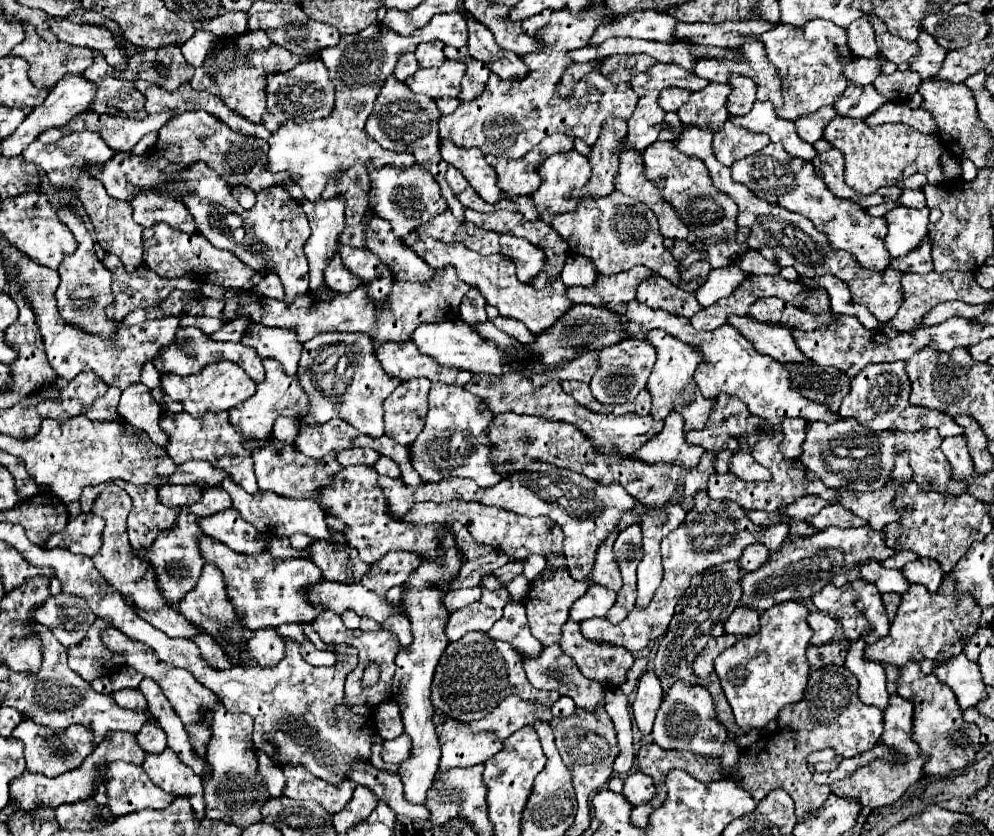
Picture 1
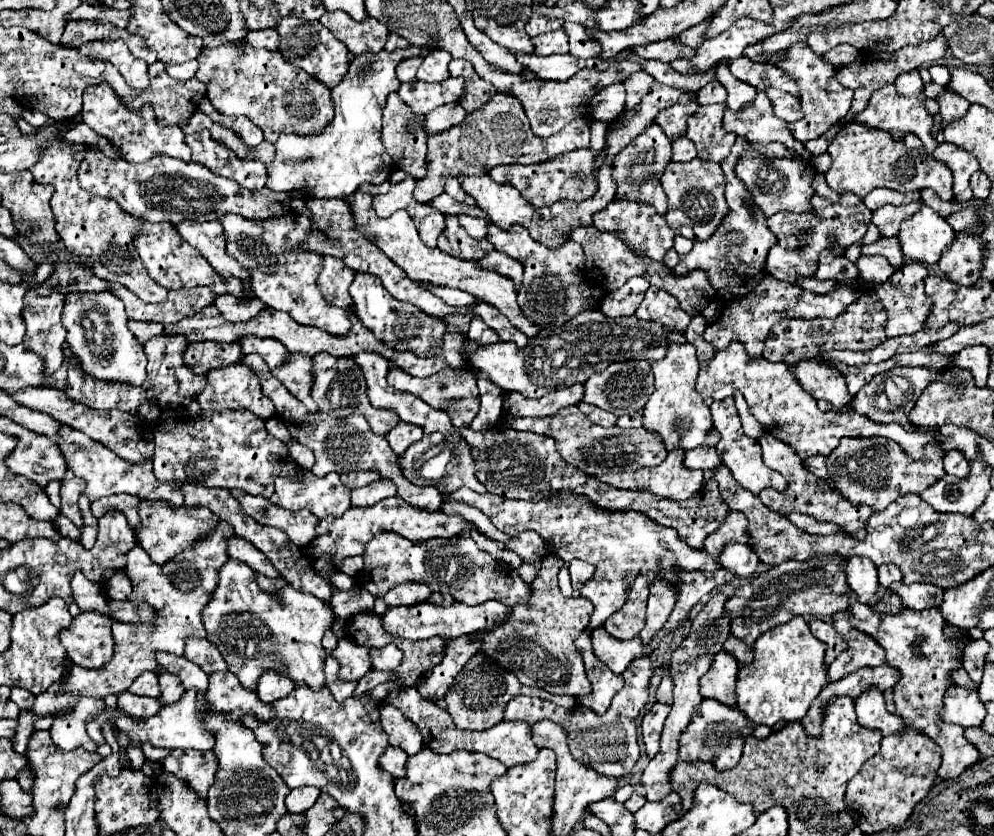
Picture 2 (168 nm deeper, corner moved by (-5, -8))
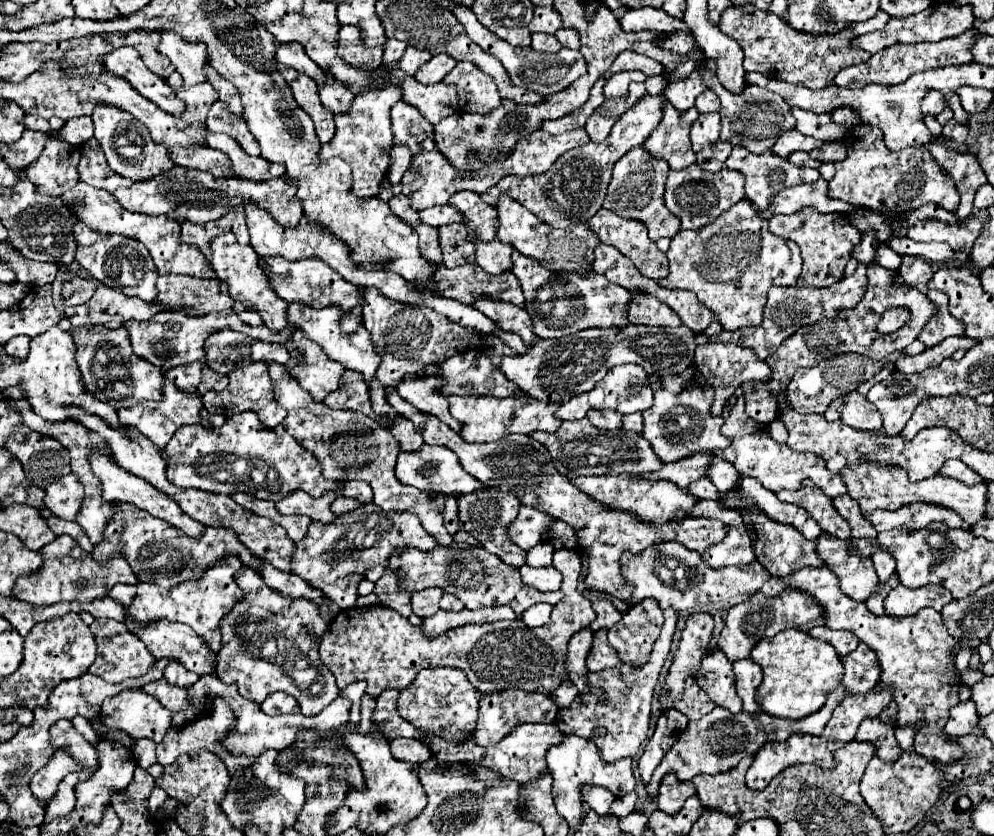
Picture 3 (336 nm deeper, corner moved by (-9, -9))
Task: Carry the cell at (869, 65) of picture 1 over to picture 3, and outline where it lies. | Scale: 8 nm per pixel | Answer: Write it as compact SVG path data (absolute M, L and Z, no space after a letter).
M967 30L955 38L945 38L941 42L921 42L916 44L895 44L889 50L881 50L877 54L873 54L869 60L857 64L857 66L849 66L845 70L841 70L833 82L837 86L843 88L861 88L865 84L901 84L905 82L911 74L915 72L929 70L929 68L941 68L941 66L959 66L959 64L967 64L971 62L971 46L975 42L977 30Z

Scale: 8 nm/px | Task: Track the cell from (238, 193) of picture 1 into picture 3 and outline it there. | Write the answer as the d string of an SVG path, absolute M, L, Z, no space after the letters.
M91 138L81 146L81 162L77 166L79 178L95 188L107 190L125 210L141 212L147 216L167 216L177 222L193 222L193 224L205 224L213 222L221 216L225 216L235 206L245 204L257 204L263 210L267 210L281 226L297 226L299 218L303 216L301 202L297 202L295 188L285 184L281 178L273 178L269 182L253 182L253 180L237 180L237 178L215 178L209 172L195 170L195 168L183 168L173 166L167 172L161 172L159 176L147 178L147 180L129 180L109 170L105 154L101 150L101 144Z

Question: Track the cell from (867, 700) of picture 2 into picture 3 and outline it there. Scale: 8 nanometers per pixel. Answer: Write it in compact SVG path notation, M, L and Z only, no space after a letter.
M865 718L855 738L873 742L877 746L877 756L881 760L897 760L897 756L901 756L901 748L895 738L893 724L885 724L879 718Z

